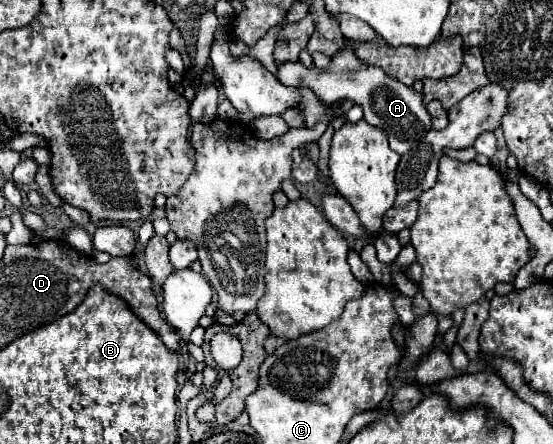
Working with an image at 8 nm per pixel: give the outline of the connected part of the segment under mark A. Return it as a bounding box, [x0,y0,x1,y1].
[276,46,432,154]

